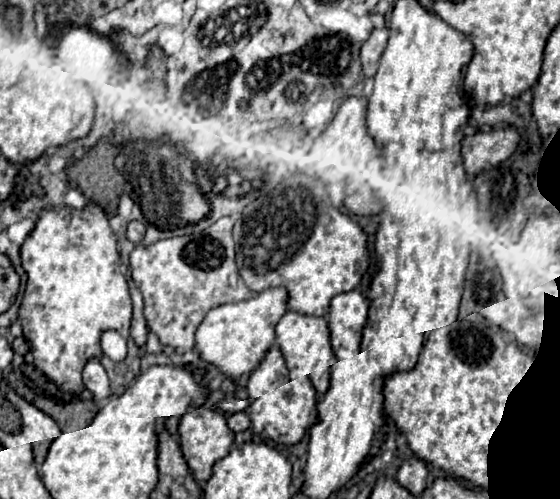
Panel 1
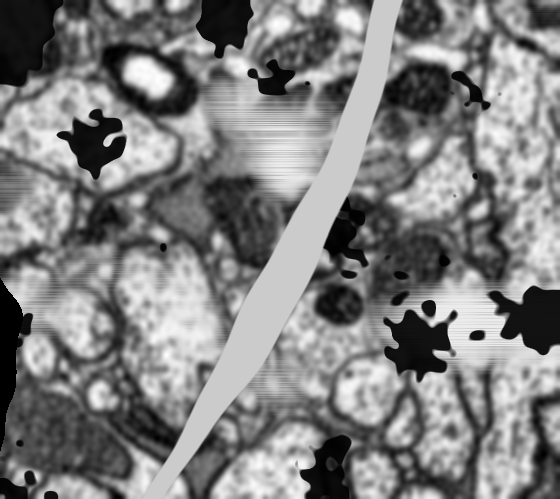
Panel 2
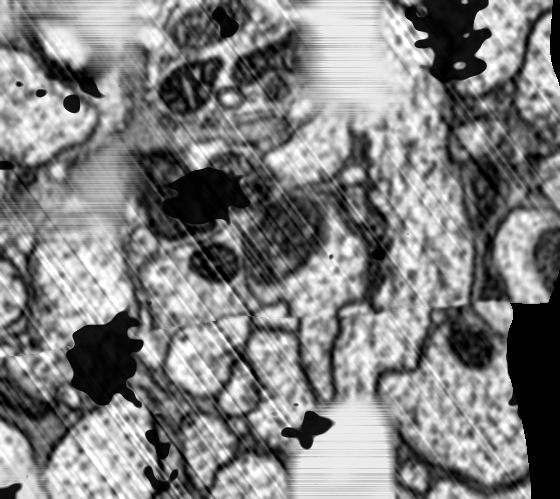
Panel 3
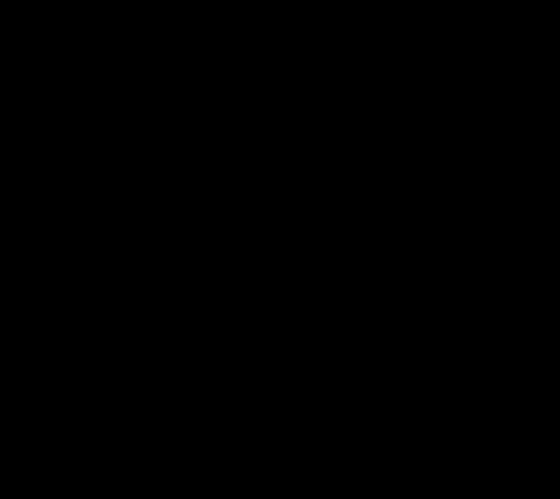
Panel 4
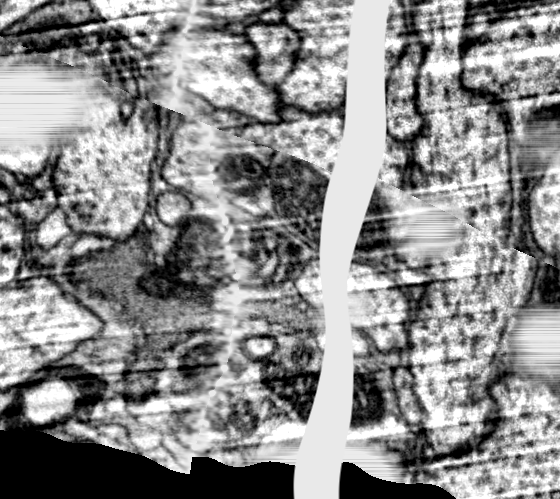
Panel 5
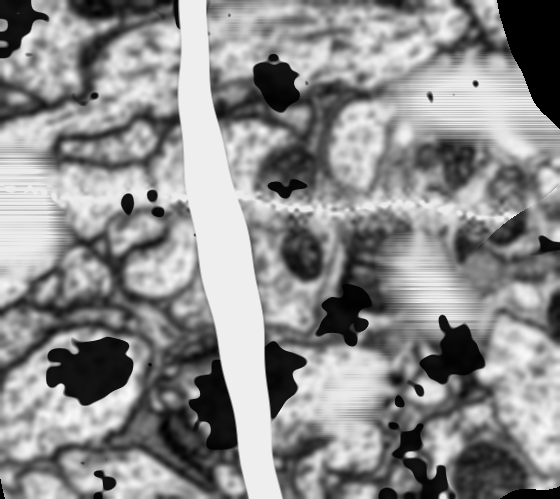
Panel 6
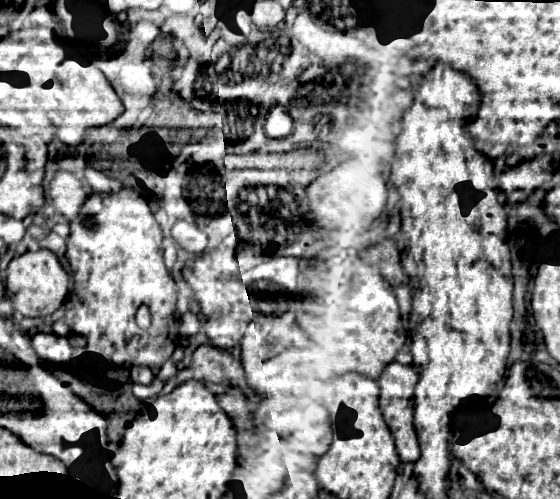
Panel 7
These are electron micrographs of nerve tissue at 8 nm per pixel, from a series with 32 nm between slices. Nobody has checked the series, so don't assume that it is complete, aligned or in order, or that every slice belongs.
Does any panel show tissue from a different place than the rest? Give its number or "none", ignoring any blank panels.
none

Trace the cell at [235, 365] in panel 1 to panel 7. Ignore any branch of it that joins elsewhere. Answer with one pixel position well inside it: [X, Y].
[279, 387]

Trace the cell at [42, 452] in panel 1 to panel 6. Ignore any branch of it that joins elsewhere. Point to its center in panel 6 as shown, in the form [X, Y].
[144, 429]

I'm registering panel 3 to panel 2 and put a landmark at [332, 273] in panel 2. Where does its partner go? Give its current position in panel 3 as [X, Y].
[208, 231]

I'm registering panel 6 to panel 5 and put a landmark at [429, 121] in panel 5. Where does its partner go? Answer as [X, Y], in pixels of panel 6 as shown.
[134, 111]

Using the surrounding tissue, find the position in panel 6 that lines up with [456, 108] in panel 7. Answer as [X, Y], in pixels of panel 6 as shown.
[421, 13]

